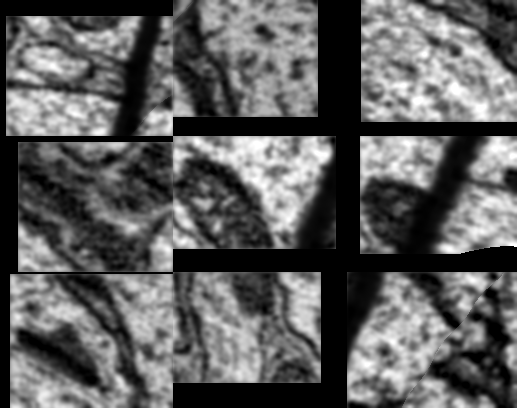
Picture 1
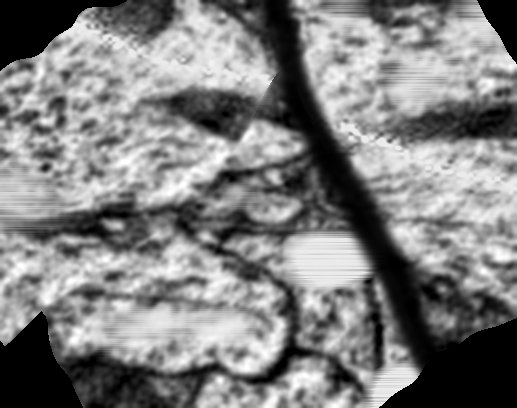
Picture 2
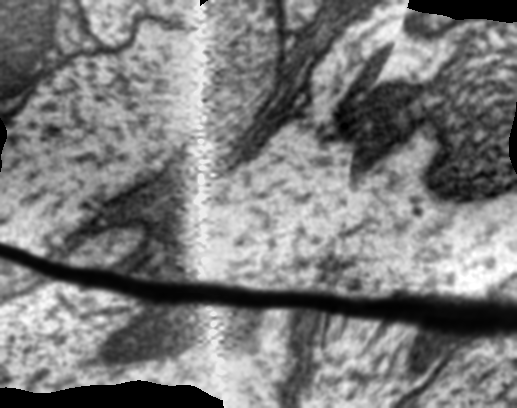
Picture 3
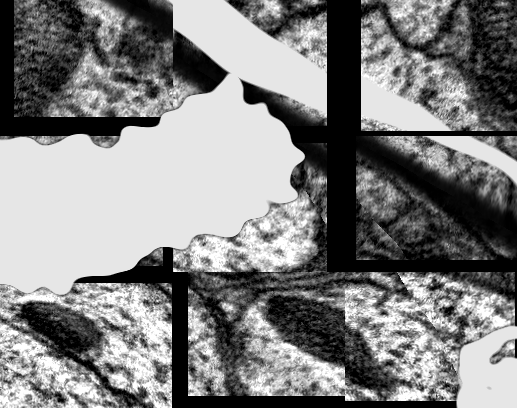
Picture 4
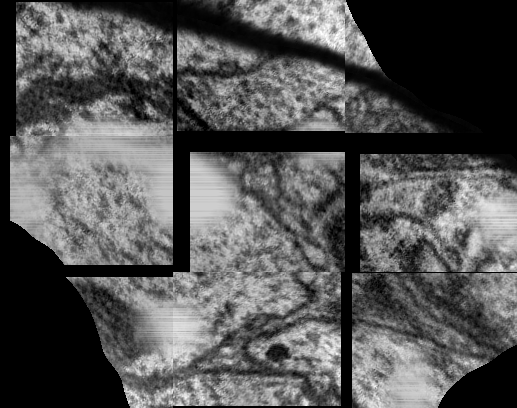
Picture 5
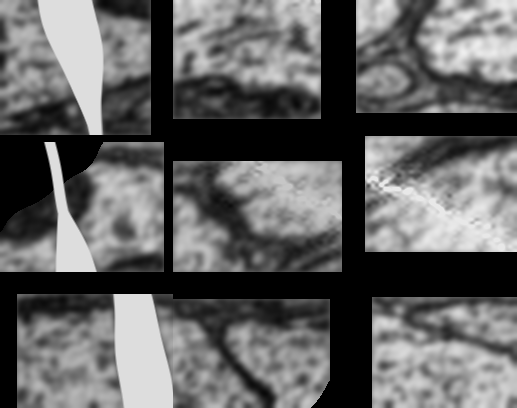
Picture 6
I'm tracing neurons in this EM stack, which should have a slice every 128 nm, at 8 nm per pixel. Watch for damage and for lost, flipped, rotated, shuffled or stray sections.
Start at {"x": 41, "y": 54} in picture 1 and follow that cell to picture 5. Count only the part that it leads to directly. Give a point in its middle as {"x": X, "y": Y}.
{"x": 305, "y": 177}

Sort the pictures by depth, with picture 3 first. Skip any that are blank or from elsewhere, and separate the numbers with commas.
3, 4, 6, 2, 5, 1

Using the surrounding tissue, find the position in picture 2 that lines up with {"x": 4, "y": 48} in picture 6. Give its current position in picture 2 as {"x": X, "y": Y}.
{"x": 65, "y": 139}

